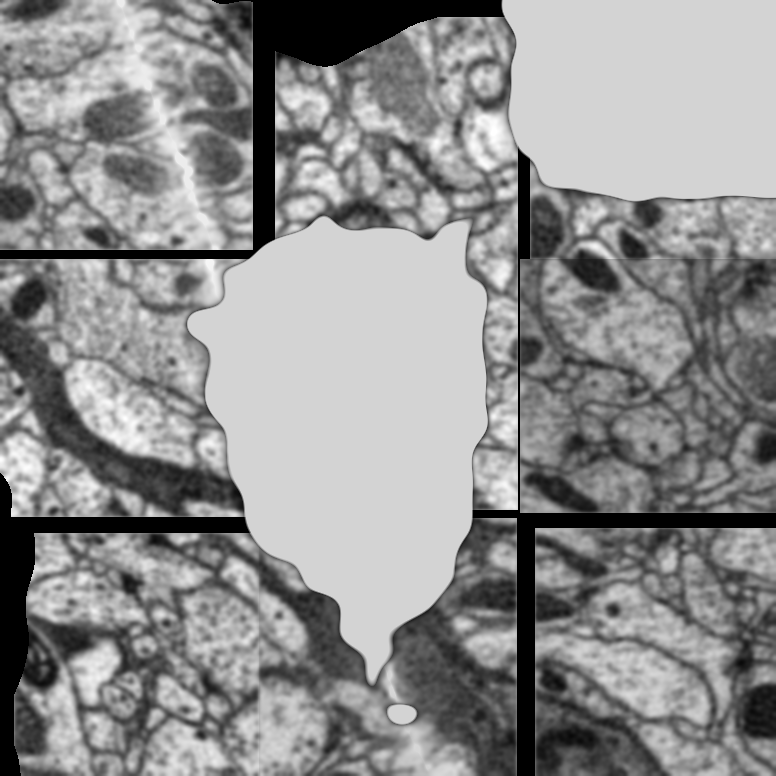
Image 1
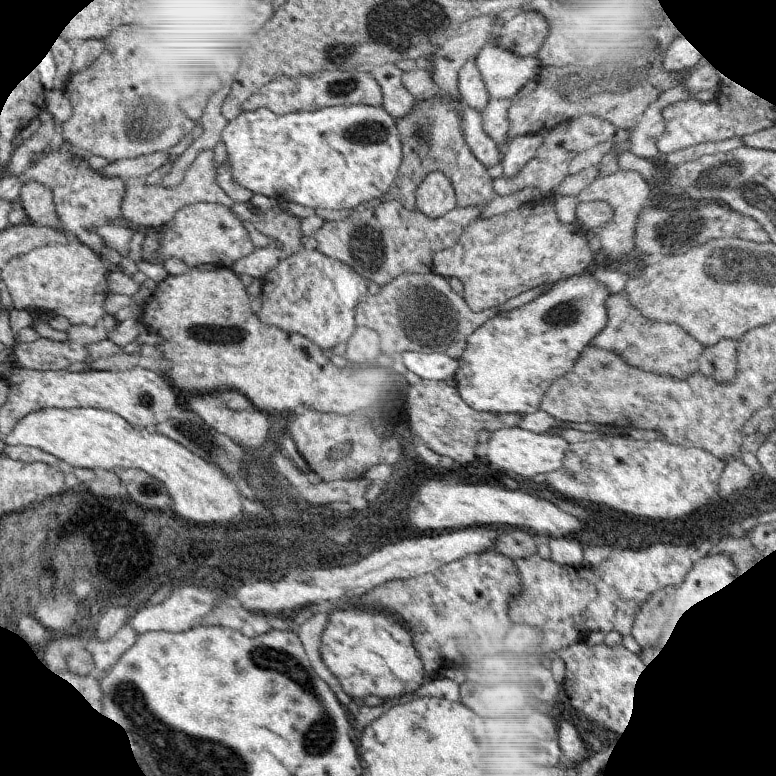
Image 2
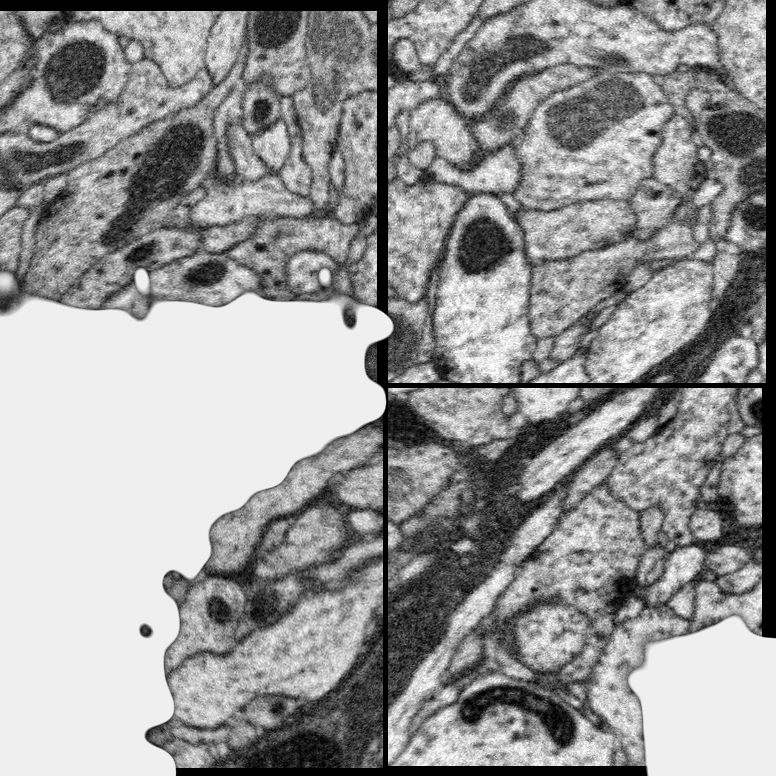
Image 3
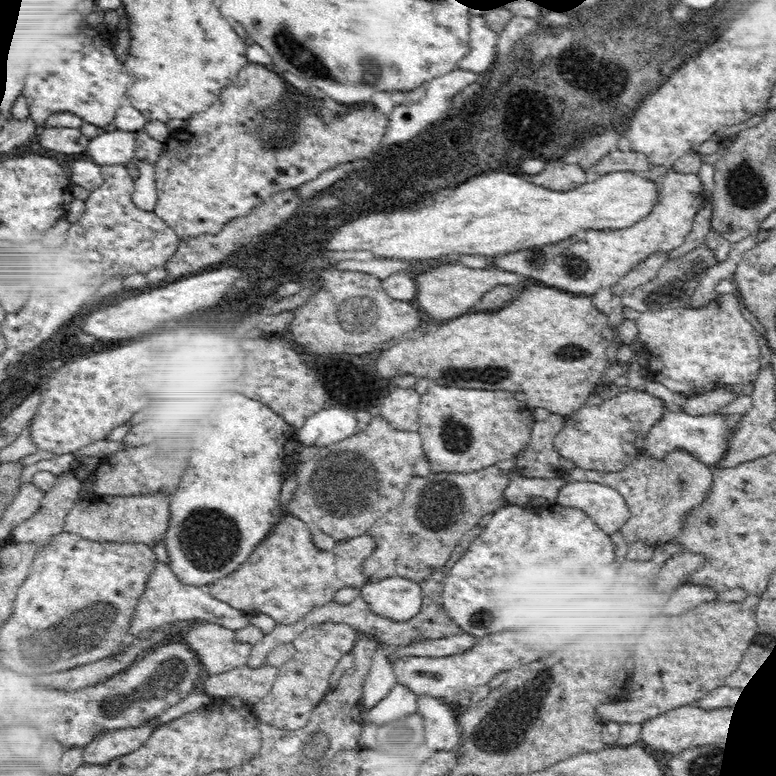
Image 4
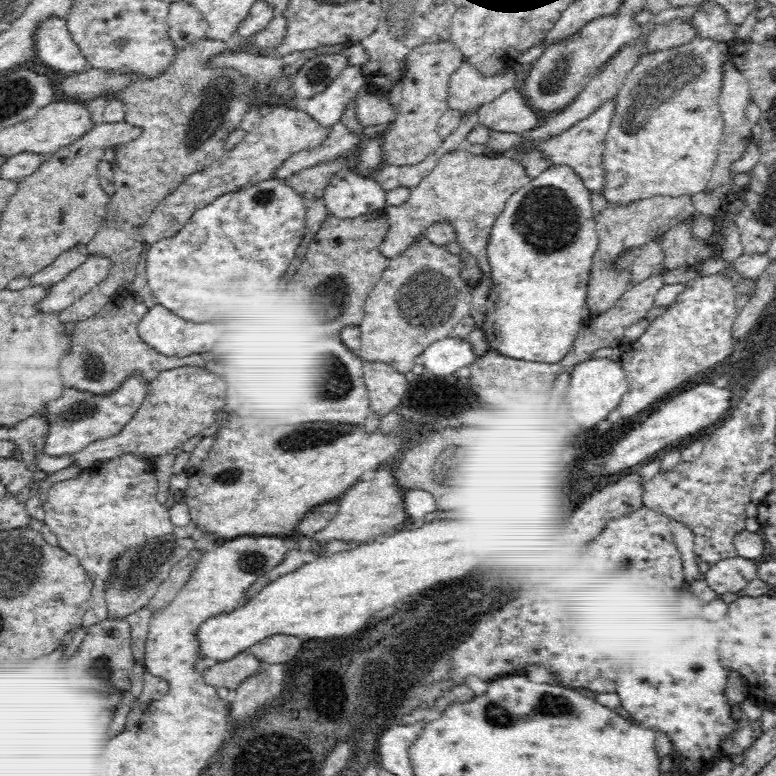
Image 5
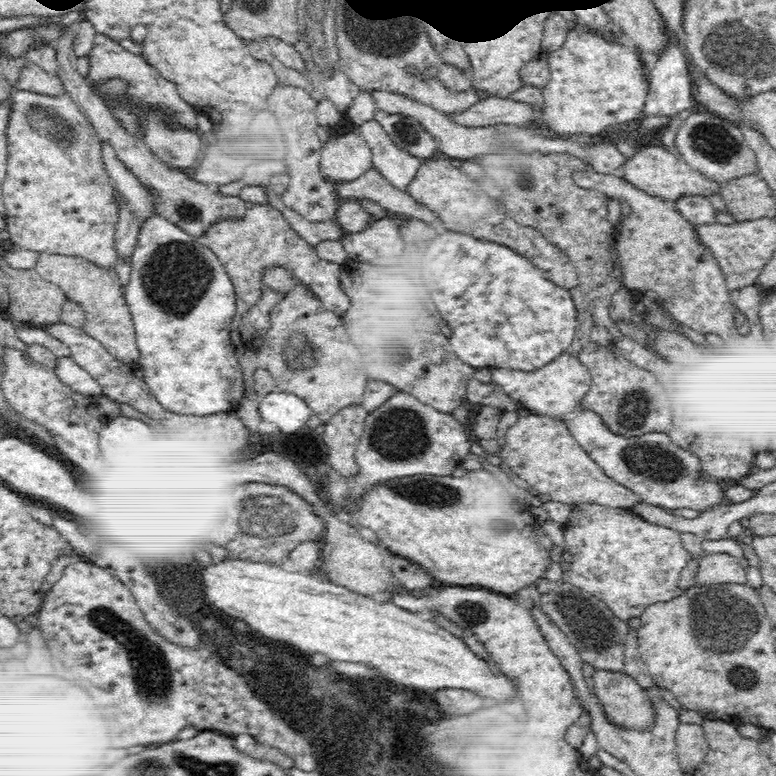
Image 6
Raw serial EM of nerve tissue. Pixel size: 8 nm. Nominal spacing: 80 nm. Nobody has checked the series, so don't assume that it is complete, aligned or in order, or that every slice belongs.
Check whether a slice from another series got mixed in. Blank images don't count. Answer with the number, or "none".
none

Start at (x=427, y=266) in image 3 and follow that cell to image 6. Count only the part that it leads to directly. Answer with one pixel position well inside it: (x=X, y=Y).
(x=262, y=240)

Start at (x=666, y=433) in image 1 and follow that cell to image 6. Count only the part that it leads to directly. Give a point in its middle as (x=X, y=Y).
(x=543, y=451)

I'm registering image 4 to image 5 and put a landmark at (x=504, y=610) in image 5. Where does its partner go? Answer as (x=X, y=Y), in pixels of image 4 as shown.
(x=325, y=166)

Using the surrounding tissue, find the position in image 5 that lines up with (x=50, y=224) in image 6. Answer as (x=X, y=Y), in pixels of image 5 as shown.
(x=684, y=164)

